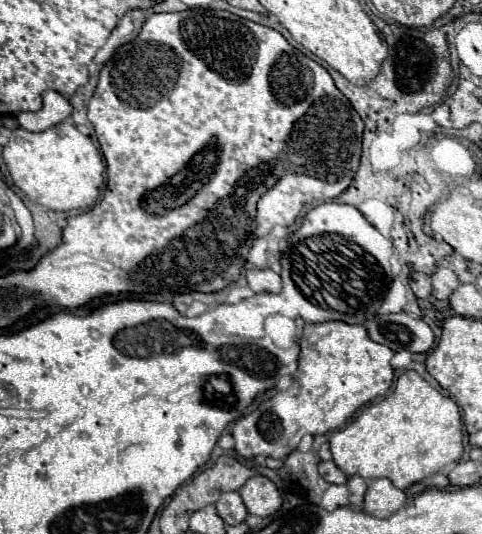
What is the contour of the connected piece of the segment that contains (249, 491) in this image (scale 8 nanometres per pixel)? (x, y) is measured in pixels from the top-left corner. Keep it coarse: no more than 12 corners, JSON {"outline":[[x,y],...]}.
{"outline":[[251,477],[239,495],[251,515],[267,517],[281,507],[277,487]]}

